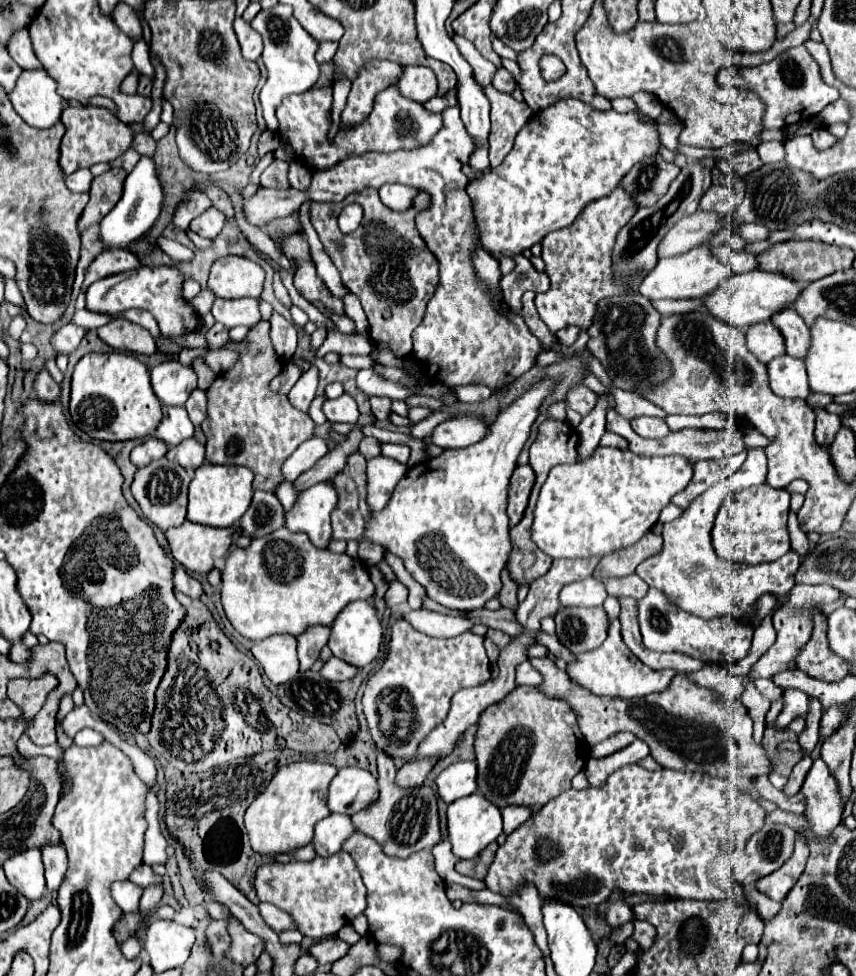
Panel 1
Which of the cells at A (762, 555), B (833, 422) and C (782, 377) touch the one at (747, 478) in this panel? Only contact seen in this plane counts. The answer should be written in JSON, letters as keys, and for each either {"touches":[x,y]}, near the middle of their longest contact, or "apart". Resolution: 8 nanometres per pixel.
{"A":{"touches":[759,484]},"B":"apart","C":"apart"}

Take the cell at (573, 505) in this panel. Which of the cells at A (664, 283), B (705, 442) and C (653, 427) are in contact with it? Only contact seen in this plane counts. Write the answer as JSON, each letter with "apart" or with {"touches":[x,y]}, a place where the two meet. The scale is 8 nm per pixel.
{"A":"apart","B":{"touches":[661,455]},"C":"apart"}

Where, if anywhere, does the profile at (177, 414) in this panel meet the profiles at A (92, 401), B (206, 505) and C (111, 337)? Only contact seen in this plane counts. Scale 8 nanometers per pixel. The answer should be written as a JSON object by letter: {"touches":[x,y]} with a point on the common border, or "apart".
{"A":{"touches":[159,420]},"B":"apart","C":"apart"}

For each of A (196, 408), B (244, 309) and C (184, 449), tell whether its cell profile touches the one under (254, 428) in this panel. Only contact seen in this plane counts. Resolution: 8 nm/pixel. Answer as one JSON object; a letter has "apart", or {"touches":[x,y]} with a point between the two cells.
{"A":{"touches":[206,407]},"B":{"touches":[255,325]},"C":{"touches":[204,452]}}

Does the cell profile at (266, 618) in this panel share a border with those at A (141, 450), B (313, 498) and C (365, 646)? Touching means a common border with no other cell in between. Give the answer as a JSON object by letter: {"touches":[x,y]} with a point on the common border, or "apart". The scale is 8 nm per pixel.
{"A":"apart","B":{"touches":[307,535]},"C":{"touches":[346,605]}}

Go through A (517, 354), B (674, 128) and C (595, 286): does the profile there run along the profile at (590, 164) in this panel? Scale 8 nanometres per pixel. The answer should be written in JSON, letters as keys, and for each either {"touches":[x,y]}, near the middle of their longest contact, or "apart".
{"A":{"touches":[470,204]},"B":{"touches":[659,135]},"C":{"touches":[579,214]}}

